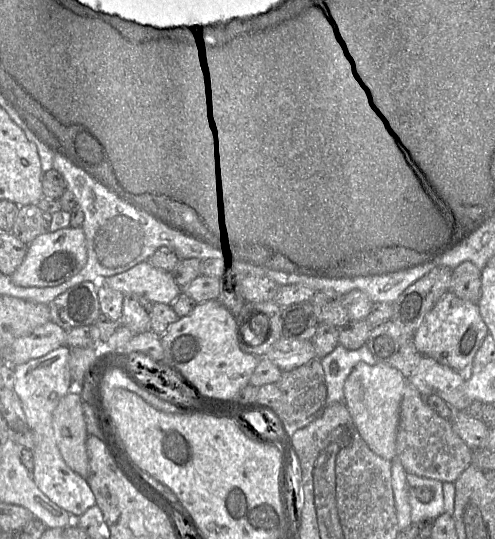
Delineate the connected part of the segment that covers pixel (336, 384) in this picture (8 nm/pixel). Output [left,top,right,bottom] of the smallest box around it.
[320,344,377,403]

